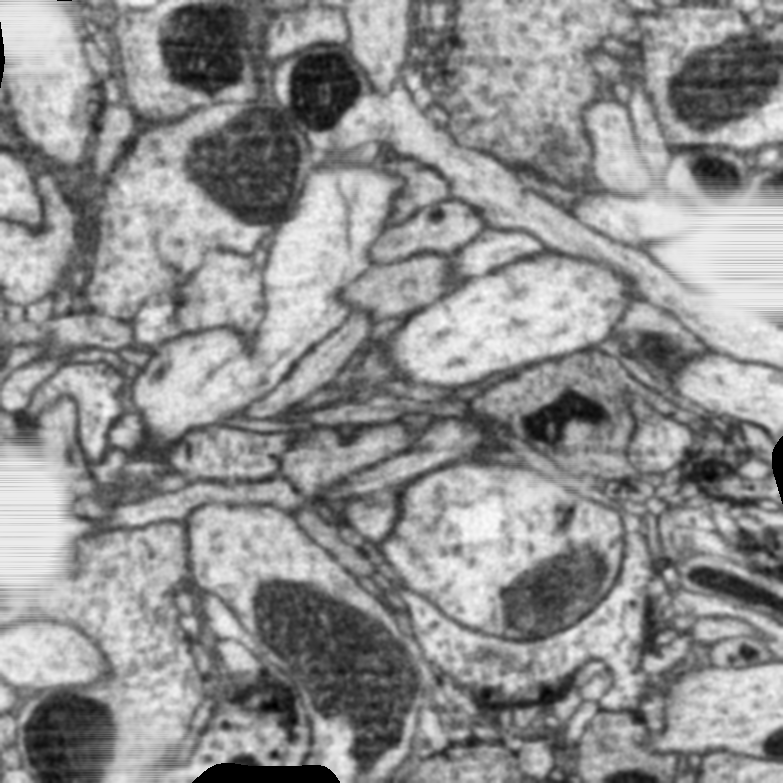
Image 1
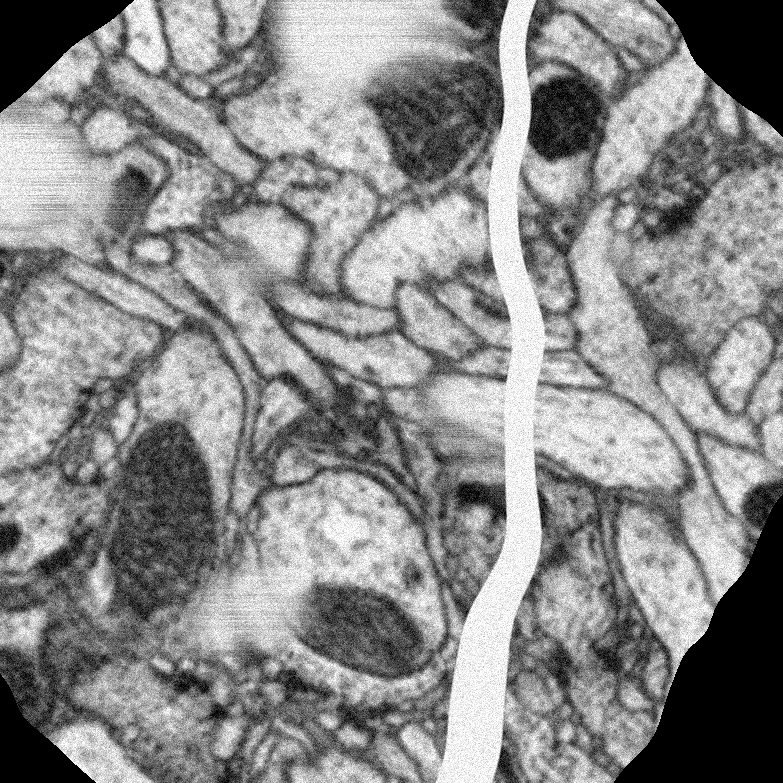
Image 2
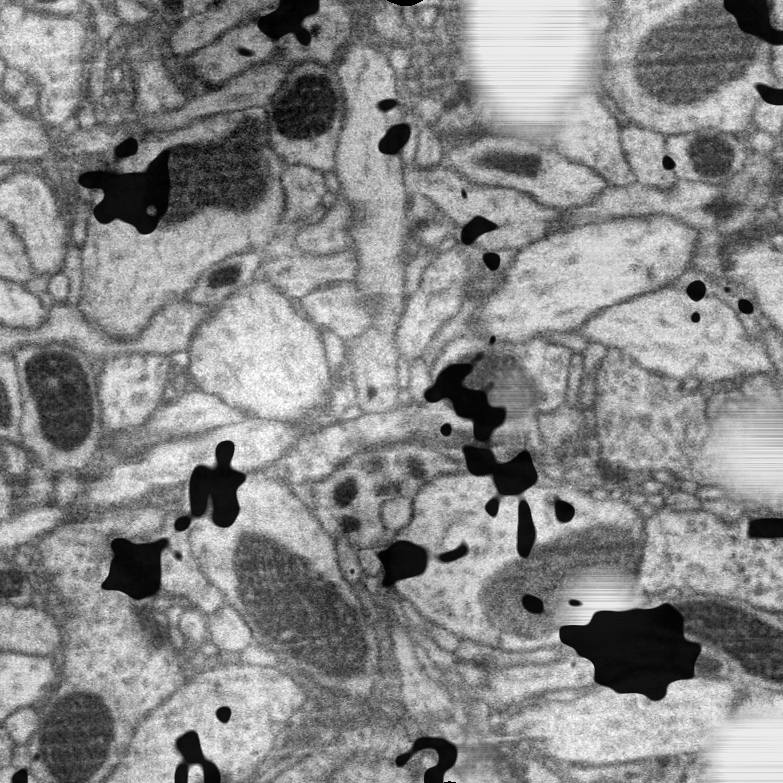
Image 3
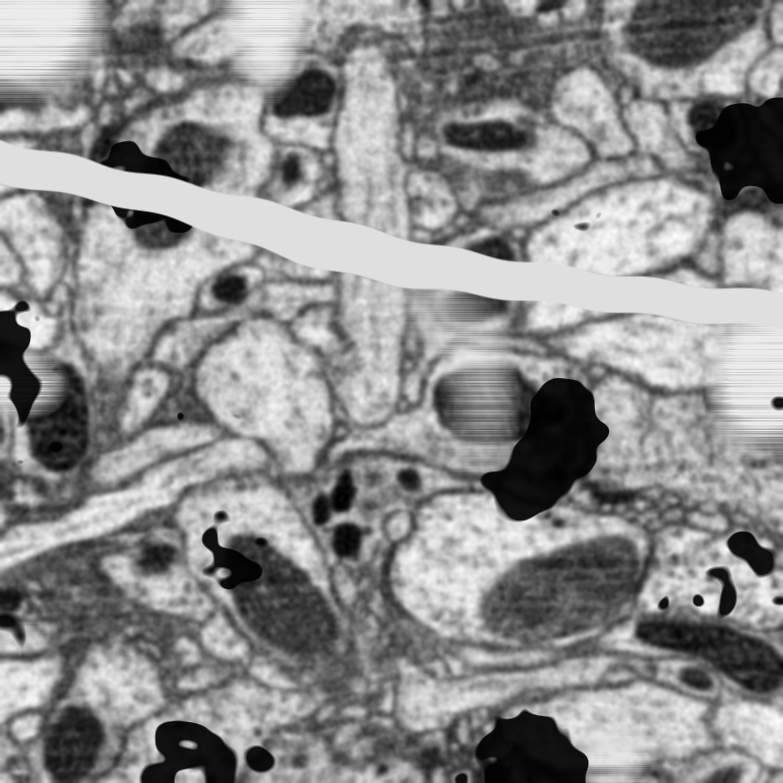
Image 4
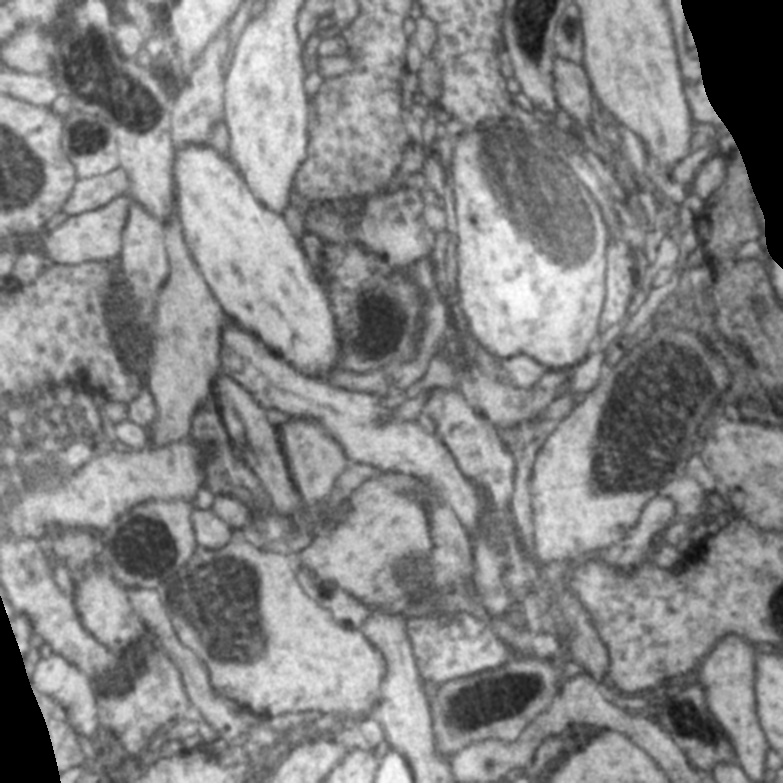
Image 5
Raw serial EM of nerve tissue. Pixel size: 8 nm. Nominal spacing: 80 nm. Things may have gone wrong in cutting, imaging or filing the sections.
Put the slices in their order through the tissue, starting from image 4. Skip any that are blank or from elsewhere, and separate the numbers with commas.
4, 3, 5, 2, 1

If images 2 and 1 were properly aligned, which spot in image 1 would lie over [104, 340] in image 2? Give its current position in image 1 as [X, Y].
[135, 565]

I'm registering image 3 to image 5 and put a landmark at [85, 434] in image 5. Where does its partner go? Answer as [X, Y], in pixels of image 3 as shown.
[419, 70]

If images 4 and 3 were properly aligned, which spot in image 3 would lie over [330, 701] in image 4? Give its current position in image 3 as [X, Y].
[333, 684]

